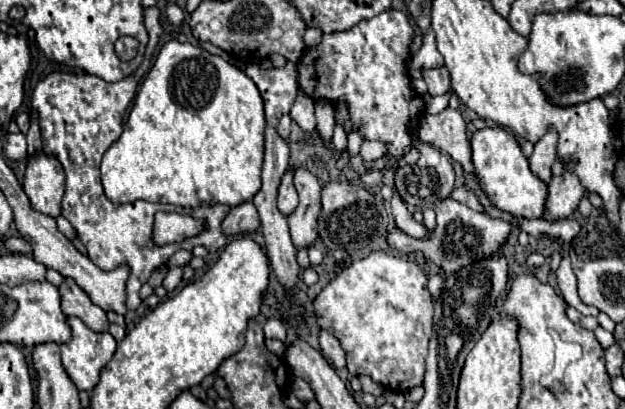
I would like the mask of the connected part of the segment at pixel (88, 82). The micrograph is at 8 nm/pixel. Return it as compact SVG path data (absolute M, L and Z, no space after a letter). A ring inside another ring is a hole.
M149 47L147 57L143 65L129 77L107 83L99 79L97 75L73 75L73 73L61 73L55 71L49 77L45 77L41 83L37 83L33 91L33 109L39 115L39 127L41 127L41 139L43 139L43 153L55 155L57 161L63 165L65 171L65 197L63 197L63 217L75 227L77 237L87 249L87 257L103 271L111 271L123 261L131 267L131 275L127 281L127 307L137 309L141 305L139 289L143 283L147 283L153 269L165 265L165 261L177 251L177 249L193 249L197 245L205 245L209 251L219 251L227 245L227 239L221 231L221 223L231 207L227 205L209 205L209 207L195 207L185 209L177 205L163 205L163 203L149 203L149 201L133 201L127 205L115 205L111 203L101 185L101 157L103 153L121 137L123 131L123 115L127 107L131 105L137 85L151 67L153 51L155 47ZM157 211L177 211L177 213L195 213L197 217L203 217L207 221L207 231L201 235L187 239L183 243L173 243L165 247L155 247L151 243L151 229L153 229L153 217Z

